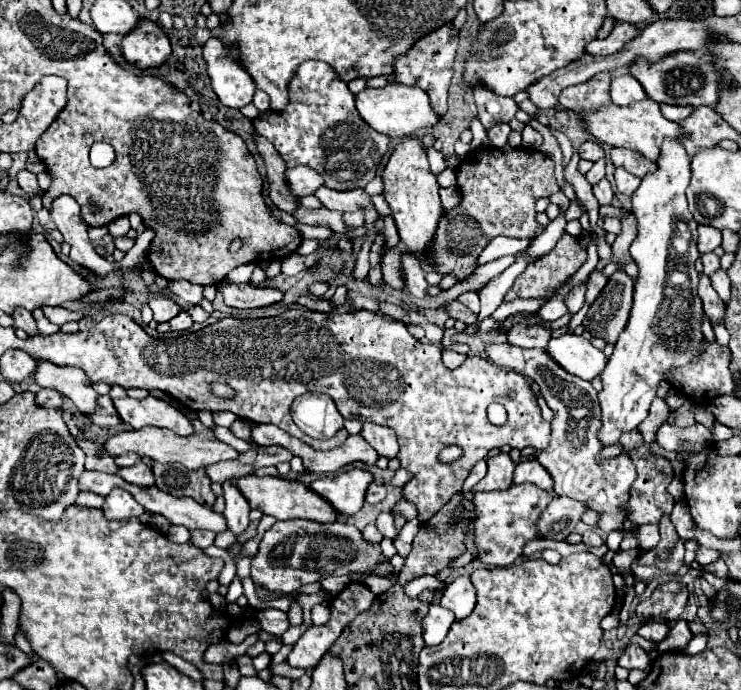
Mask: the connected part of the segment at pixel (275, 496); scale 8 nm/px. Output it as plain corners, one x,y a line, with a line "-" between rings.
247,474
241,478
235,478
233,484
239,488
239,492
245,496
251,508
261,510
263,514
269,514
277,520
291,520
291,518
307,518
307,520
317,520
317,522
333,522
337,520
337,512
313,494
303,482
299,480
285,480
285,478
275,478
275,476
257,476
257,474

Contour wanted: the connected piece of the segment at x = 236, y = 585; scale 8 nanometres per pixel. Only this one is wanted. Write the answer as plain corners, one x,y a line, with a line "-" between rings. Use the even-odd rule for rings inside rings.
237,576
234,577
224,599
226,603
234,603
243,594
243,586

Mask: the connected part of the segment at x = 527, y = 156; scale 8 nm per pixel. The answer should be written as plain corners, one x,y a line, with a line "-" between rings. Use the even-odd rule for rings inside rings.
533,148
471,150
457,168
457,188
461,202
453,210
445,212
437,224
437,238
433,240
433,258
437,258
435,272
445,276
453,274
457,282
463,282
479,266
477,258
491,238
539,236
543,226
535,220
535,202
537,198
559,192
553,168
553,160
-
475,234
483,234
477,244

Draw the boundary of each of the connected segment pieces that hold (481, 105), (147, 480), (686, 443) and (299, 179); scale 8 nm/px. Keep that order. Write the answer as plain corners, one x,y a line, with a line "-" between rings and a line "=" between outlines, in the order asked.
479,86
473,90
473,96
475,96
475,104
477,104
477,118
483,122
483,126
489,130
491,126
503,122
503,120
511,120
515,116
515,112
519,110
517,102
513,98
501,98
501,96
495,96
493,92
489,92
487,88
=
137,462
137,464
127,466
127,468
119,468
117,474
119,474
121,478
125,478
127,482
137,484
137,486
153,486
153,484
155,484
151,468
149,468
147,464
143,464
143,462
=
665,422
657,430
657,444
665,450
697,454
703,448
709,448
713,444
713,434
707,432
707,428
703,428
701,424
693,424
689,428
679,428
679,426
=
307,166
287,168
287,182
289,182
293,194
297,194
297,196
309,196
309,194
315,194
315,192
323,186
321,174
309,170

